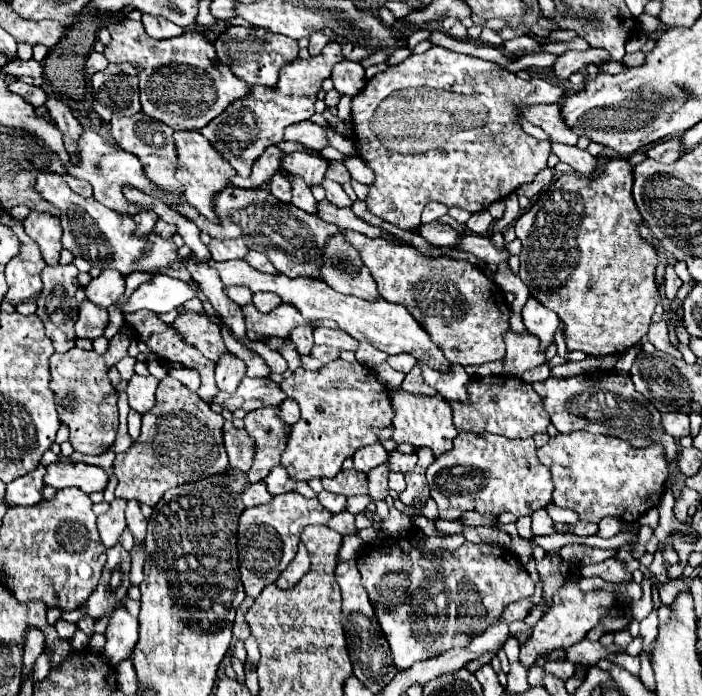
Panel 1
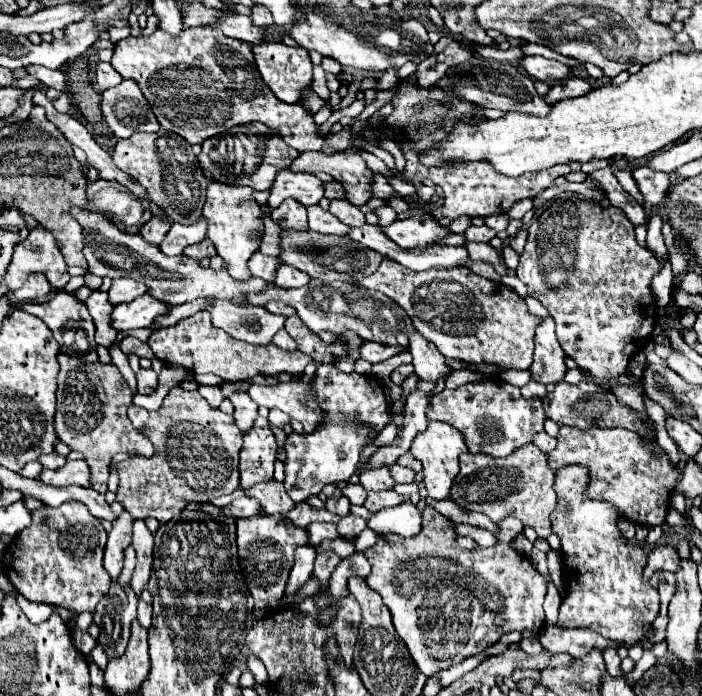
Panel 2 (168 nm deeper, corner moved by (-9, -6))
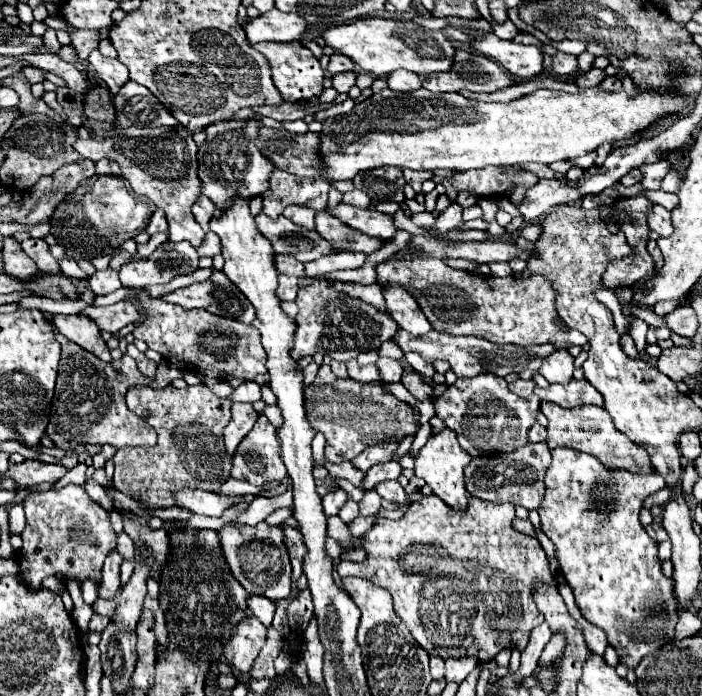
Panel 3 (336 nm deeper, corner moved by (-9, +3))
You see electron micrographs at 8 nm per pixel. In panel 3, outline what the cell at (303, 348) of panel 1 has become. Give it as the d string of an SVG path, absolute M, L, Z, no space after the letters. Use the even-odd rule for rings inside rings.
M315 278L309 286L299 288L297 294L297 334L295 334L295 346L293 346L293 358L313 356L317 352L323 352L331 356L333 360L347 362L355 358L361 352L377 350L385 340L391 340L397 332L397 322L389 318L383 310L375 308L373 304L367 304L359 298L353 298L349 294L343 294L335 290L333 278Z

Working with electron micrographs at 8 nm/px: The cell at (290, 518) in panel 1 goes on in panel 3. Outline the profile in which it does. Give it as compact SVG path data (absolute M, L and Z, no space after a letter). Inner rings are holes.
M265 522L257 526L223 526L217 532L219 546L223 550L223 556L229 564L229 570L237 578L237 582L249 590L249 594L265 596L269 600L283 600L291 594L291 564L287 546L283 544L283 530L267 526Z

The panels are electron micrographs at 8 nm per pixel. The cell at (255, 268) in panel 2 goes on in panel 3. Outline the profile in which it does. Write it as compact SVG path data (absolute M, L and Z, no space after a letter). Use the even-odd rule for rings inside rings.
M277 256L277 270L279 274L293 274L297 278L305 276L305 266L291 256Z

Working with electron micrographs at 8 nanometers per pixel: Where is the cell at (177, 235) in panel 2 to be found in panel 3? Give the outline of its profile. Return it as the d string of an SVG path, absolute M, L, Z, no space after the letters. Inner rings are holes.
M201 194L201 196L197 198L197 202L193 204L193 216L195 216L195 220L197 220L205 230L209 230L209 220L211 220L211 216L216 213L217 209L213 202L206 196L203 196L203 194Z

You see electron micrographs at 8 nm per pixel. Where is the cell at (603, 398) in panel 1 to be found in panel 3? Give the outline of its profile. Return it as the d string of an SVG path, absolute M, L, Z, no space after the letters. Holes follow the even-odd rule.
M571 380L565 386L549 384L549 388L535 388L535 394L541 400L555 402L563 408L577 408L583 404L597 404L601 406L601 394L585 380Z

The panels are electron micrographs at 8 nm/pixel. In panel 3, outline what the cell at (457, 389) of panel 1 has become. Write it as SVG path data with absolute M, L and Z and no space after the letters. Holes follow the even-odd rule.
M383 286L383 296L385 296L385 308L393 316L393 320L399 324L399 328L411 332L413 336L421 336L431 330L429 320L421 312L421 306L413 298L409 290L403 286Z

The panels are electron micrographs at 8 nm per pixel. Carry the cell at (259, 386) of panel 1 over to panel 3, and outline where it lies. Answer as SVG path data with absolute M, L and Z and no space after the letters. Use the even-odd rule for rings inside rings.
M327 364L321 366L317 380L305 388L305 404L309 422L313 422L313 428L327 440L325 460L333 464L353 460L363 452L363 448L373 444L389 444L393 440L403 442L407 436L415 436L419 430L415 410L383 390L379 382L363 384L351 378L341 380Z

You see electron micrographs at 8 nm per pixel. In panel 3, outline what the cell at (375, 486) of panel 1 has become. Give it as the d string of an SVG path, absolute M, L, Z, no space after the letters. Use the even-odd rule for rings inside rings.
M375 490L365 492L363 500L359 502L359 514L361 516L373 516L373 514L377 514L379 508L381 508L381 496Z

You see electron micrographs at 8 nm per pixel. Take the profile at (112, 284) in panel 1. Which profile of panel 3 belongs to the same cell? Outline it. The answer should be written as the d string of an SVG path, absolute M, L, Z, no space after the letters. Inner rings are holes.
M165 242L149 258L129 262L121 268L123 286L145 288L151 284L167 284L179 274L191 274L199 268L199 254L189 242Z

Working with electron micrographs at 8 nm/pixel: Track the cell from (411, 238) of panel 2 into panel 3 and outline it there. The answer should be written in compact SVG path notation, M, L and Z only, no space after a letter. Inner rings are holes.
M339 202L335 208L329 208L329 214L339 218L349 228L369 236L377 236L381 240L391 240L397 232L397 228L393 226L393 216L381 214L373 208L357 208L357 206Z

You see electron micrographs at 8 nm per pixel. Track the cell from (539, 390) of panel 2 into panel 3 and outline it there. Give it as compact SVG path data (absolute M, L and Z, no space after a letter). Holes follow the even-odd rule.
M517 378L515 382L509 384L509 390L511 390L513 394L521 396L521 398L527 398L527 396L533 394L533 390L535 390L535 382L533 382L533 380L521 380L521 378Z

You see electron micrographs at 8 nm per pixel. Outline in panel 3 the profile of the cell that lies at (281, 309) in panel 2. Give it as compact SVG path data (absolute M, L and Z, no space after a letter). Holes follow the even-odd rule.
M287 274L279 276L277 298L281 298L281 300L295 300L297 298L297 290L299 290L299 278L287 276Z

